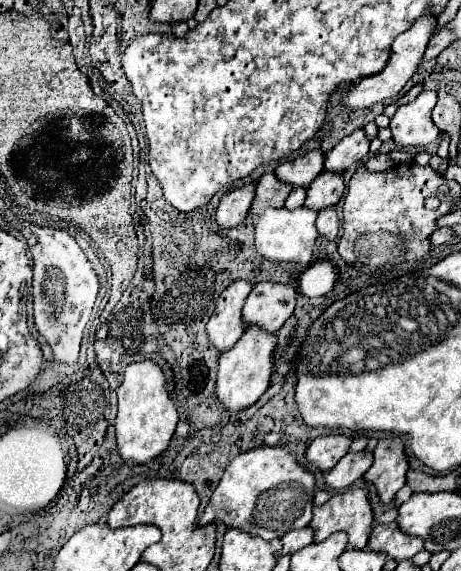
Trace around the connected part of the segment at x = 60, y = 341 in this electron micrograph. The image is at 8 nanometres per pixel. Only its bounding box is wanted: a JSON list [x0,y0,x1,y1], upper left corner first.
[25,224,99,364]

